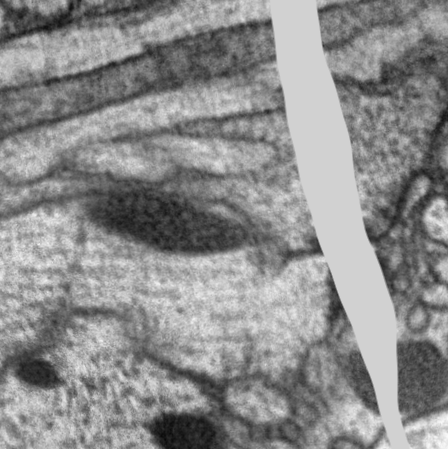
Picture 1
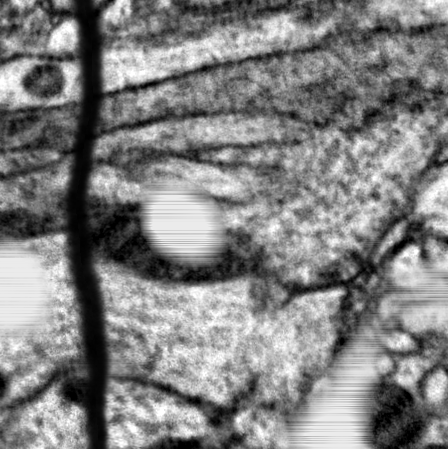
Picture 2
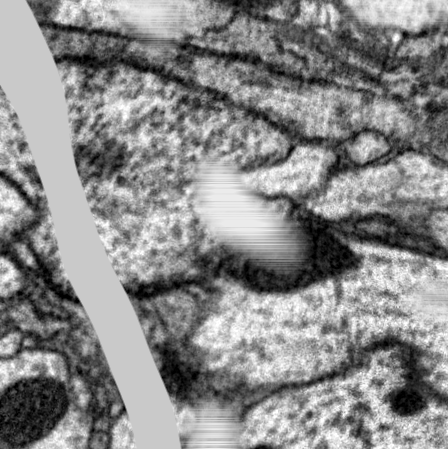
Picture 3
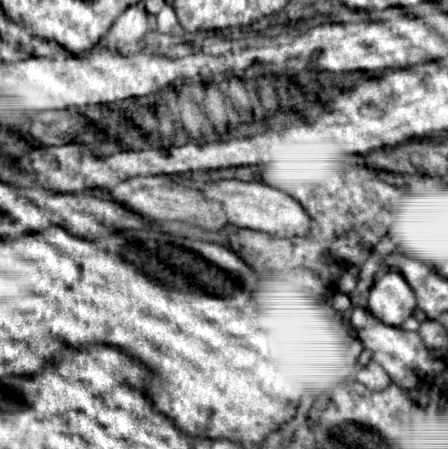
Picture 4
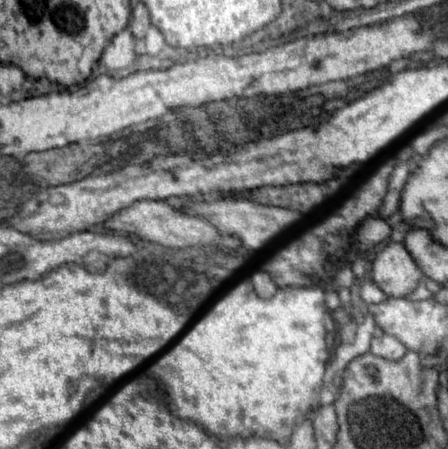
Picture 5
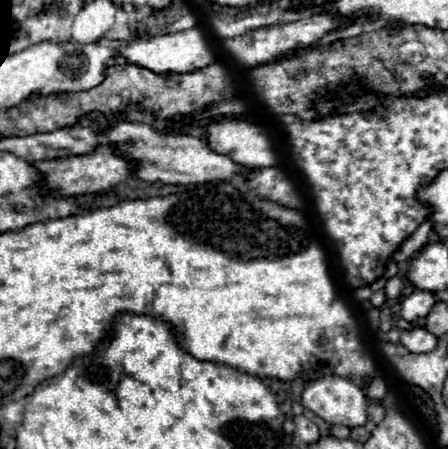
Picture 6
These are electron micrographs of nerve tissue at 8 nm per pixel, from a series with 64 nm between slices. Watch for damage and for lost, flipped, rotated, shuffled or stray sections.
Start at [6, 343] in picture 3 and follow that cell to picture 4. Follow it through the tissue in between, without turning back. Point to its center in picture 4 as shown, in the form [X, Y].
[373, 376]

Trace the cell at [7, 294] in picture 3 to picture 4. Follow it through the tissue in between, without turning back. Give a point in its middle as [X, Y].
[392, 300]

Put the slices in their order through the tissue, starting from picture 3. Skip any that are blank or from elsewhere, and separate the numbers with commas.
3, 6, 2, 1, 5, 4

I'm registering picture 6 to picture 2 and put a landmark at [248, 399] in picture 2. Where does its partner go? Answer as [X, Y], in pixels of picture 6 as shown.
[321, 375]

